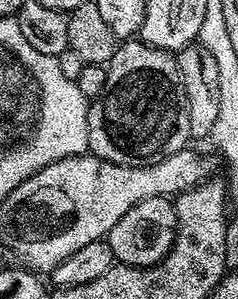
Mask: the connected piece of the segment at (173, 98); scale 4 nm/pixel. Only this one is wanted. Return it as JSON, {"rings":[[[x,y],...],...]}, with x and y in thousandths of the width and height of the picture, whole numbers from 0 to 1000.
{"rings":[[[542,130],[496,147],[450,221],[450,278],[416,348],[424,395],[374,408],[374,498],[387,522],[487,552],[571,552],[672,538],[798,482],[786,318],[769,304],[744,194],[706,164],[660,164],[588,130]]]}

